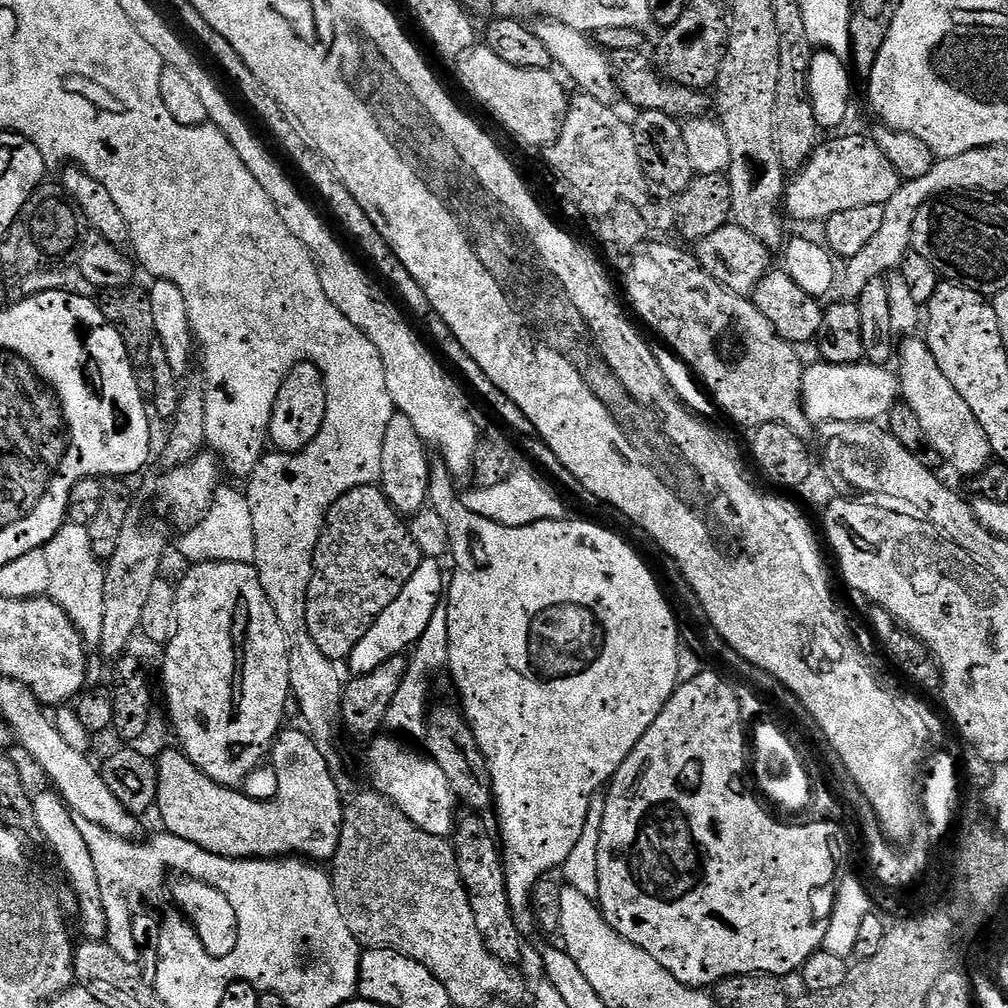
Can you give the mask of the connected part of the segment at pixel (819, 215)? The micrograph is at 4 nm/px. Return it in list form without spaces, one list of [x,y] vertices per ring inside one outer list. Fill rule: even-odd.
[[[840,136],[837,140],[821,143],[808,159],[808,163],[787,181],[783,207],[787,215],[796,220],[829,220],[836,212],[854,210],[854,206],[878,206],[885,204],[894,194],[898,194],[901,176],[891,165],[890,159],[872,138],[864,136]]]

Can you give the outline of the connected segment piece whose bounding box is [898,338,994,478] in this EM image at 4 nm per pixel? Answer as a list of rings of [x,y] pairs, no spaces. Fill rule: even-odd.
[[[905,339],[905,344],[898,348],[898,375],[903,403],[918,414],[918,422],[922,422],[926,438],[930,438],[934,450],[942,454],[945,465],[949,469],[957,468],[968,478],[975,478],[983,468],[988,467],[994,456],[986,430],[982,430],[974,410],[966,406],[966,398],[962,398],[962,394],[950,386],[950,378],[942,374],[934,354],[928,348],[927,339],[916,339]]]

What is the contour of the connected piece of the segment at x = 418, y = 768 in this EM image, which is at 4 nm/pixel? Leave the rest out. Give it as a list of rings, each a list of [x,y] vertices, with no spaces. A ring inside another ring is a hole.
[[[380,734],[369,743],[373,743],[368,748],[371,791],[393,800],[412,822],[428,834],[451,837],[458,823],[458,801],[446,774],[442,774],[442,766],[438,766],[438,762],[423,751],[415,752],[400,740],[404,741],[392,734]]]

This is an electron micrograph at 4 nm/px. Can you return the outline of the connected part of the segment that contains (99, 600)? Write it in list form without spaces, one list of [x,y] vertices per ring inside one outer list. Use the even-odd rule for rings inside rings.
[[[64,523],[43,549],[50,565],[50,586],[47,595],[72,617],[89,645],[99,645],[102,638],[102,622],[105,621],[104,601],[105,565],[91,549],[90,534],[82,524]]]

